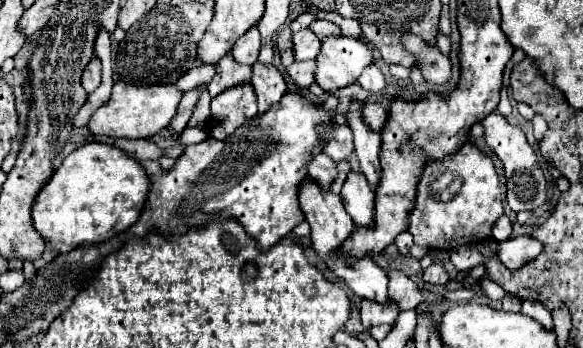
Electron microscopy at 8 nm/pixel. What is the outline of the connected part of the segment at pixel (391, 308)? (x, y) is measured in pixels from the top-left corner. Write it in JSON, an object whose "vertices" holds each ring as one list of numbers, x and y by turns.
{"vertices":[[369,299,361,301,361,321,363,321,365,329,371,329,381,323,393,325,397,321,399,313,401,313,401,309,393,301,389,301,389,305,387,303,373,303]]}

